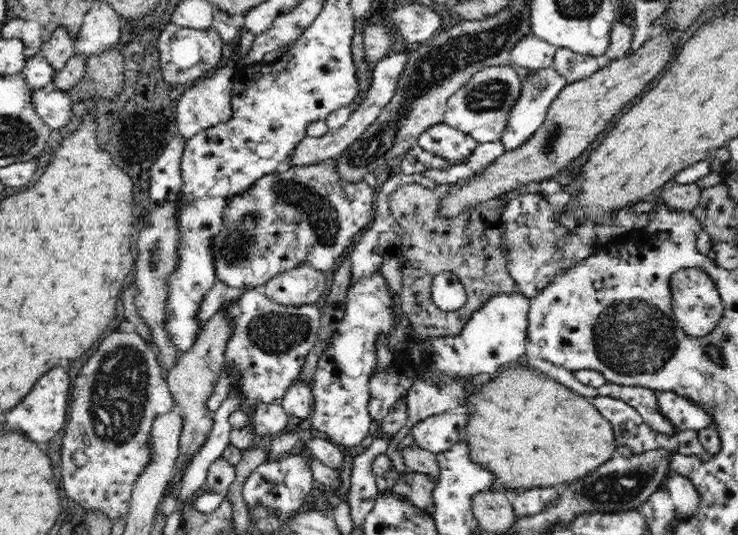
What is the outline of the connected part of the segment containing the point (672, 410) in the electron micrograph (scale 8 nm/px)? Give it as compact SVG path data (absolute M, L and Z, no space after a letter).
M662 391L657 395L657 404L675 428L682 431L698 431L714 424L715 419L710 410L697 405L690 397L679 393Z

